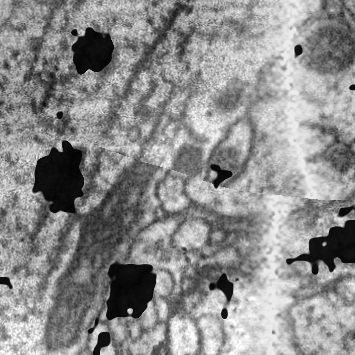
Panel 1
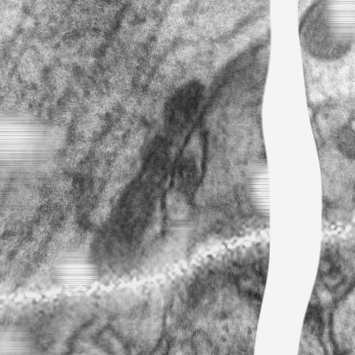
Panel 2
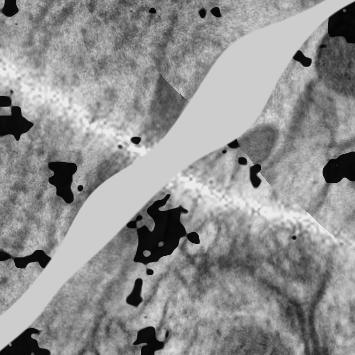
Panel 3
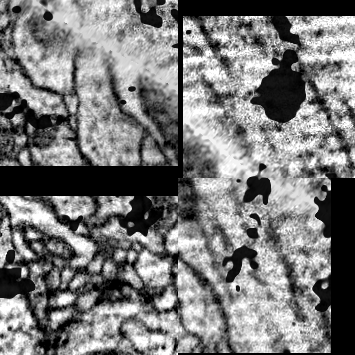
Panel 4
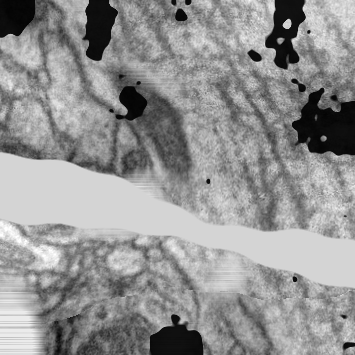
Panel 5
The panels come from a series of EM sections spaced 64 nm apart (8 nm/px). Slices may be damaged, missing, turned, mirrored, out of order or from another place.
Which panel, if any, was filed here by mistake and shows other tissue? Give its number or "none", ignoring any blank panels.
none

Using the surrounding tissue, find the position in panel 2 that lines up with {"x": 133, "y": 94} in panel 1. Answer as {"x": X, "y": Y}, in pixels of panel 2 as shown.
{"x": 105, "y": 98}

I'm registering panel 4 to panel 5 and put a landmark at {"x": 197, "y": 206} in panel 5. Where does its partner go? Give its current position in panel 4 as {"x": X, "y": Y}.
{"x": 201, "y": 223}

